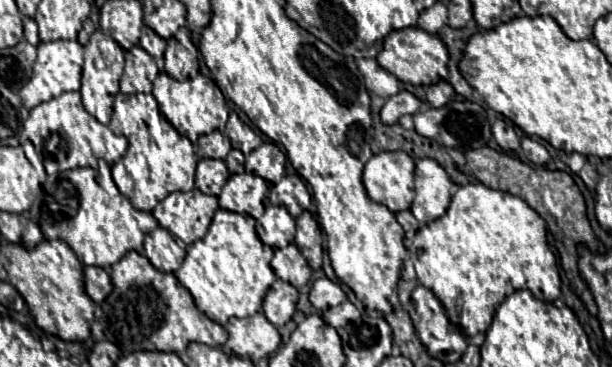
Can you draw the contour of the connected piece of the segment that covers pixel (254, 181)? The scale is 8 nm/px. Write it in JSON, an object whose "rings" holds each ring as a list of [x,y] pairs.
{"rings":[[[244,165],[244,173],[242,173],[242,175],[230,175],[230,179],[226,181],[226,185],[222,187],[222,193],[218,195],[220,207],[222,207],[222,209],[228,209],[228,211],[252,215],[255,221],[258,221],[258,219],[266,213],[266,209],[272,205],[268,199],[270,186],[271,183],[262,181],[262,177],[252,175],[250,171],[246,171],[246,165]]]}

